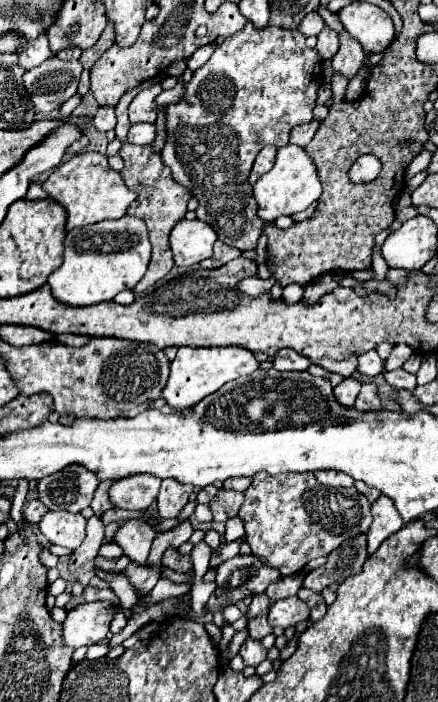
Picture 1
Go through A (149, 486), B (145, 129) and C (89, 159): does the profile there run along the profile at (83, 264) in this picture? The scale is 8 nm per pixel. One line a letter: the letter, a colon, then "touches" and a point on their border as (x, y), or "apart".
A: apart
B: apart
C: touches (96, 222)

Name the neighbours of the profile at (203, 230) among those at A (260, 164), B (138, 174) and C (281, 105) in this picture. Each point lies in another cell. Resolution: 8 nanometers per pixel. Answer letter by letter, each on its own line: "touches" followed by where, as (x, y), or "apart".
A: apart
B: touches (168, 240)
C: touches (209, 226)

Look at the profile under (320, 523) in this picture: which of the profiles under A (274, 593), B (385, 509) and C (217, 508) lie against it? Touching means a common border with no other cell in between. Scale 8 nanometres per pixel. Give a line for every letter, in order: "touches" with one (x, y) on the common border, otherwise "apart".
A: touches (292, 574)
B: touches (372, 518)
C: touches (241, 503)

